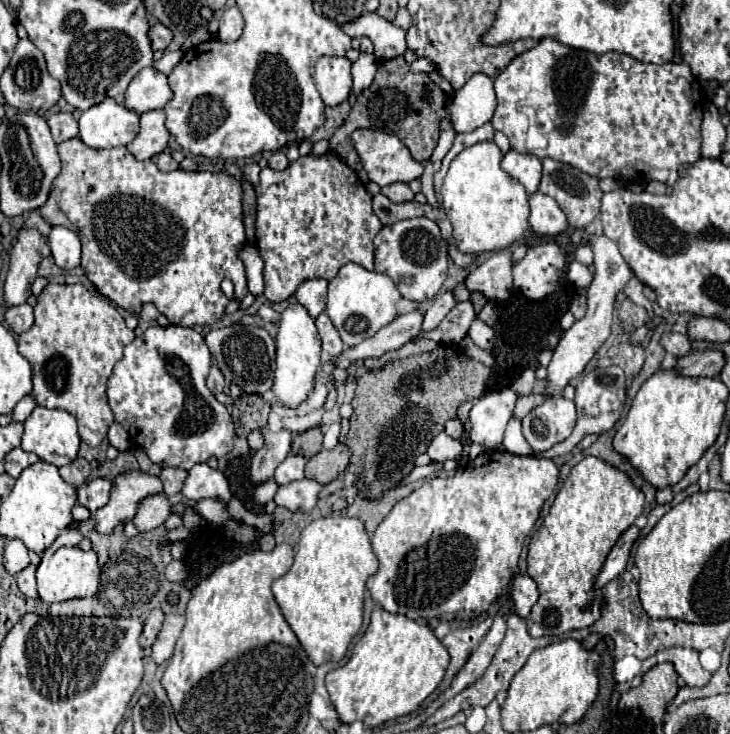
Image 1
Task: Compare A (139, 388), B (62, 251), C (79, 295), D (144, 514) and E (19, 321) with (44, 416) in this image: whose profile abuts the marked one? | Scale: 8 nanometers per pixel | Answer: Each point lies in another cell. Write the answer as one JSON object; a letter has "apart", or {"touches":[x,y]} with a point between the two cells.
{"A":"apart","B":"apart","C":{"touches":[68,413]},"D":"apart","E":"apart"}

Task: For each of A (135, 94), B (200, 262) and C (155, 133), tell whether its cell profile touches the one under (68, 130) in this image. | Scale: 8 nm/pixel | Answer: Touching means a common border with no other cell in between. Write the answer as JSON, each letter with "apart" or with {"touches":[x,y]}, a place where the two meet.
{"A":"apart","B":{"touches":[66,140]},"C":"apart"}

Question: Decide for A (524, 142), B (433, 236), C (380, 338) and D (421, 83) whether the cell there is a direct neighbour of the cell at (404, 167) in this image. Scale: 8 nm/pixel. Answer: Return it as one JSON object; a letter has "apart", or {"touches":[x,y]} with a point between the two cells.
{"A":"apart","B":"apart","C":"apart","D":{"touches":[394,135]}}

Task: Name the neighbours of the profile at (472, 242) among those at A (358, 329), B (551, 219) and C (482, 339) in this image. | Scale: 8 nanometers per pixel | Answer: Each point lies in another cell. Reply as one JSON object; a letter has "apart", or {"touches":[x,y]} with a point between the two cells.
{"A":"apart","B":{"touches":[529,213]},"C":"apart"}

